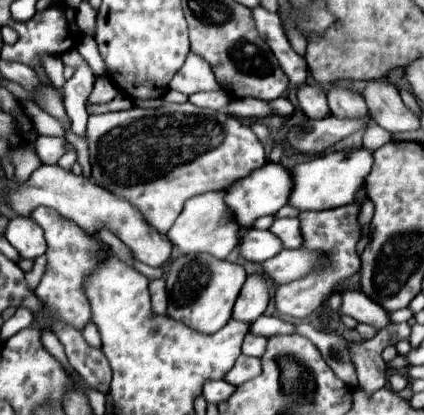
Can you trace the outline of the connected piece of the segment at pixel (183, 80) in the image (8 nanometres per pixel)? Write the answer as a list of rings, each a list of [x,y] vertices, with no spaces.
[[[192,52],[188,54],[184,66],[174,74],[170,82],[172,90],[184,92],[186,96],[194,92],[210,92],[210,90],[222,90],[218,80],[214,80],[214,72],[206,60],[200,56],[194,56]]]

